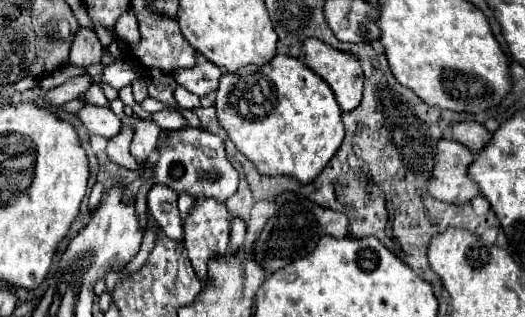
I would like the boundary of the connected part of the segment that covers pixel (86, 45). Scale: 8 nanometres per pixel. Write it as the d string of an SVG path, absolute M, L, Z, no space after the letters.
M80 28L70 50L70 64L76 68L88 70L94 64L102 62L102 44L94 30Z

